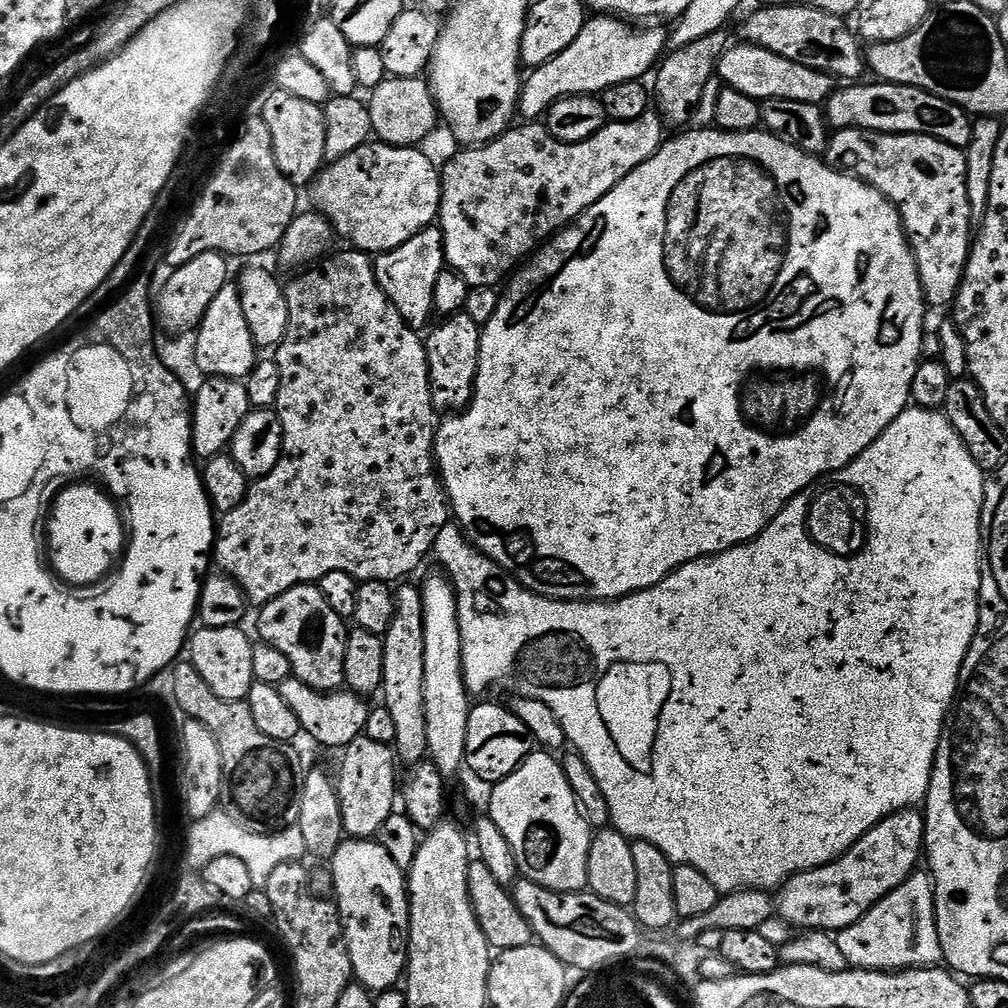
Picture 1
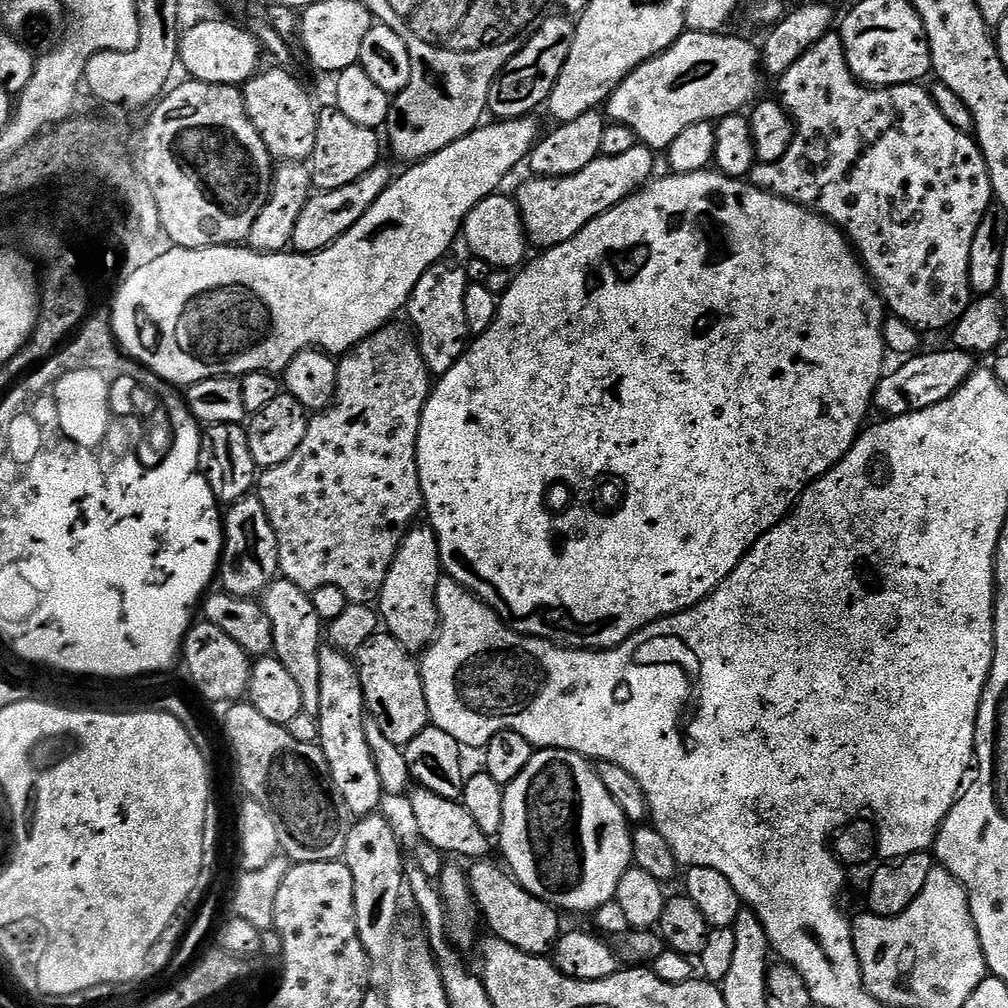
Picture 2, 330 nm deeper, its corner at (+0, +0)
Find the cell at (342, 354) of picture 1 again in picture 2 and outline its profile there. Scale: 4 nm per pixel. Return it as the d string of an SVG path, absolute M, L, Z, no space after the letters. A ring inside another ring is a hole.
M385 326L361 340L355 348L348 349L339 357L336 365L336 386L334 395L326 408L317 411L316 416L304 425L304 435L300 437L300 444L278 466L263 469L260 475L260 490L258 497L260 505L264 507L264 514L268 519L268 525L276 536L275 563L280 564L279 575L289 580L294 586L298 586L307 593L313 592L318 586L329 584L338 586L342 594L349 602L364 602L368 595L379 589L380 581L384 579L384 573L388 570L388 564L392 561L392 554L396 551L401 539L402 530L407 529L413 523L416 511L421 511L424 496L420 493L420 483L416 474L416 431L420 425L420 412L428 401L430 391L430 373L424 365L420 351L416 349L413 337L408 336L400 328Z

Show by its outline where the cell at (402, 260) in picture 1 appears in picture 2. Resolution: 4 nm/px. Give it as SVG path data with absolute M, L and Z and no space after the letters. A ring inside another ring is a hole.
M441 262L425 269L418 278L416 285L409 294L406 305L408 320L416 327L414 343L420 351L424 365L429 373L442 374L454 364L466 347L464 335L469 335L470 329L464 318L464 290L466 279L460 272L447 268L447 263Z

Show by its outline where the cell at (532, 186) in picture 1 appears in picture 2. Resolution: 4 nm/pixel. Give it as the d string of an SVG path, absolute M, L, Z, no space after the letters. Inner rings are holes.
M637 142L630 150L613 156L597 156L567 176L537 176L514 192L520 211L520 220L529 241L537 240L540 246L561 244L585 227L595 216L610 210L618 202L632 195L653 179L652 167L656 160L653 149Z

